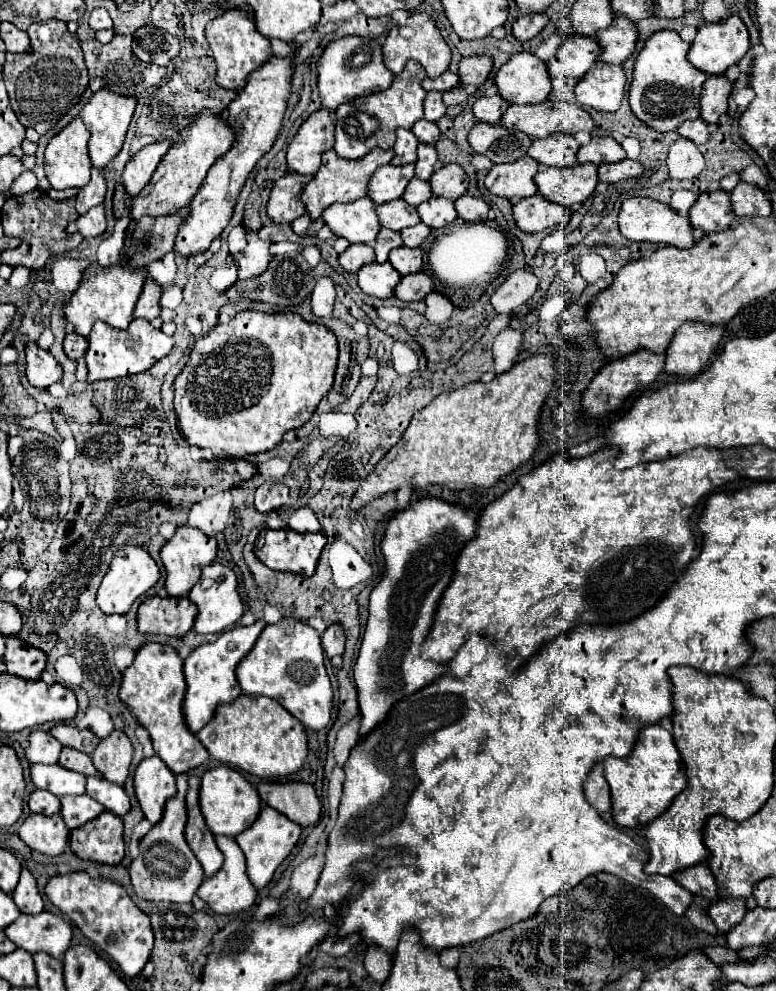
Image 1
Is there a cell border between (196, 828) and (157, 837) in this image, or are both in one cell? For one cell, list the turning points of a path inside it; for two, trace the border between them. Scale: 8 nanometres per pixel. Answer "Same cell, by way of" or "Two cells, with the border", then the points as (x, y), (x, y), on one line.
Two cells, with the border (189, 776), (186, 794), (187, 824), (185, 835), (192, 852), (194, 852), (198, 862), (200, 862), (204, 869), (205, 877)

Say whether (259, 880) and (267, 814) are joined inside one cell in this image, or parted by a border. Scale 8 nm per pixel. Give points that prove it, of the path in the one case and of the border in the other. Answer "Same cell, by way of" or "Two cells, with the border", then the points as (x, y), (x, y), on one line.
Same cell, by way of (254, 864), (263, 852)

